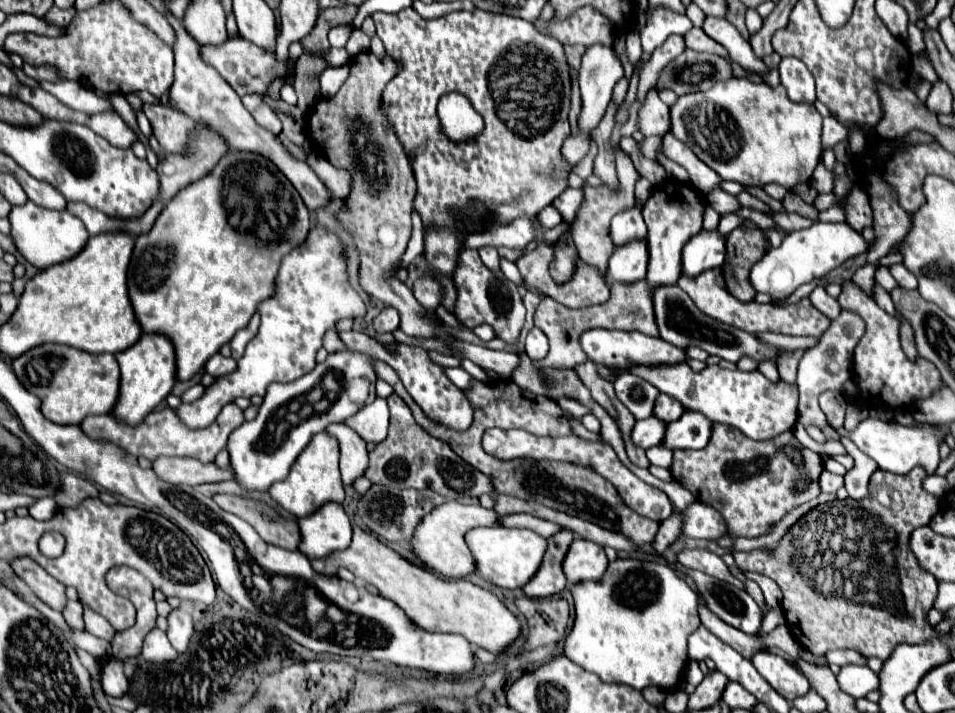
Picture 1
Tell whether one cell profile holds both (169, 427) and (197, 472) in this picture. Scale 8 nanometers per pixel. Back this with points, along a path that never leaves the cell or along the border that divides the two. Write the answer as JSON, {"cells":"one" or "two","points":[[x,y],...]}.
{"cells":"two","points":[[152,462],[156,461],[157,457],[162,456],[194,457],[195,459],[202,461],[203,463],[214,462]]}

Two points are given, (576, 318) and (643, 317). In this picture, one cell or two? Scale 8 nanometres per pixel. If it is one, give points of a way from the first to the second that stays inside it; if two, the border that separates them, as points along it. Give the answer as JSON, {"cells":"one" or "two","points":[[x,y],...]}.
{"cells":"one","points":[[610,308]]}

